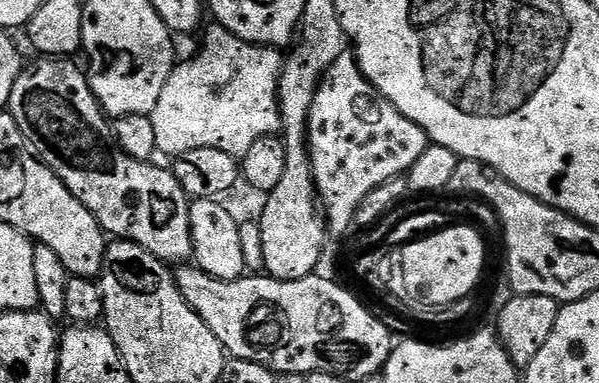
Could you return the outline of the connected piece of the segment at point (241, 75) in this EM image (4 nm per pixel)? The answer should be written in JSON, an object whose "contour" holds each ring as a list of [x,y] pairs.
{"contour":[[[210,24],[209,30],[206,28],[205,42],[201,45],[201,50],[194,55],[190,61],[174,64],[173,73],[167,79],[167,83],[163,83],[163,92],[159,94],[159,103],[155,103],[151,114],[155,123],[155,143],[158,150],[163,154],[173,153],[172,155],[180,155],[185,152],[195,151],[196,148],[211,147],[216,150],[225,151],[228,155],[238,159],[247,155],[247,151],[251,151],[254,143],[259,143],[259,139],[264,137],[276,137],[281,132],[281,112],[279,111],[279,79],[281,78],[281,67],[283,64],[283,53],[280,48],[271,45],[252,45],[243,39],[239,39],[231,31],[227,31],[222,25]]]}

